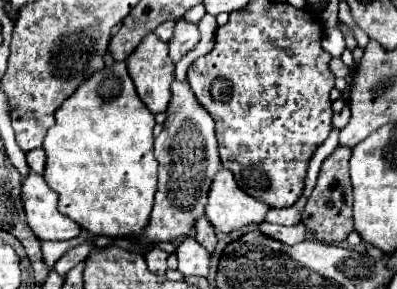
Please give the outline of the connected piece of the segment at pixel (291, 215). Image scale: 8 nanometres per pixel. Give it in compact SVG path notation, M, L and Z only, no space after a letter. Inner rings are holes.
M301 196L299 202L295 202L295 206L289 206L289 208L279 208L279 210L269 210L267 214L267 220L271 224L281 224L281 226L295 226L301 222L301 212L305 208L305 202L307 198Z

